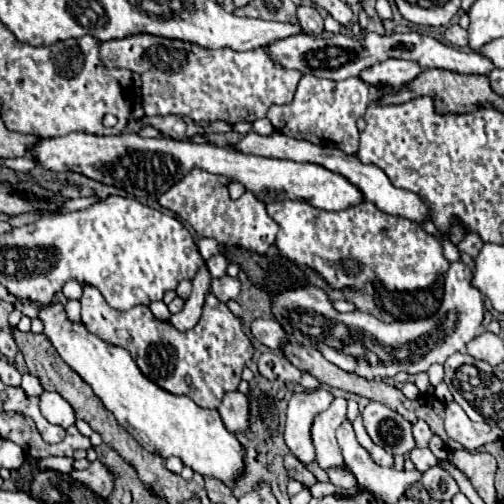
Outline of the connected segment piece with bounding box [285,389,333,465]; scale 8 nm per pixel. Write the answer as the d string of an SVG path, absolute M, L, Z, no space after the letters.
M325 389L295 393L289 401L287 423L285 423L285 443L303 465L315 459L315 447L311 443L313 417L325 411L331 405L331 401L333 401L333 395Z

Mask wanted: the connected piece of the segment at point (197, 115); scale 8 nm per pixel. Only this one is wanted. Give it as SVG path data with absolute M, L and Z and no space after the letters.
M133 35L127 39L105 41L99 45L99 59L107 69L131 69L141 77L141 99L145 115L185 115L193 121L225 121L225 123L239 123L261 119L267 115L269 105L283 105L291 103L295 89L299 83L301 73L293 69L283 69L281 65L273 63L263 49L251 51L231 51L231 49L203 49L193 43L183 43L175 39L163 39L153 35Z

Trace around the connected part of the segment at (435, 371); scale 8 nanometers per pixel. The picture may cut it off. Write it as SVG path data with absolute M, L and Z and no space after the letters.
M431 365L427 375L429 375L429 383L431 383L431 391L429 393L433 393L435 387L443 381L443 365Z

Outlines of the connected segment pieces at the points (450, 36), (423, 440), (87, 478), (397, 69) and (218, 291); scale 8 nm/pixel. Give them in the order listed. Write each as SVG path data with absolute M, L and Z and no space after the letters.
M451 25L445 31L445 39L455 47L467 47L467 31L463 27L459 27L459 25Z
M417 421L413 425L413 437L415 437L415 445L417 447L427 447L429 445L429 439L431 439L431 429L427 427L427 423Z
M93 461L85 471L71 471L69 475L103 499L113 491L113 477L101 461Z
M387 59L383 63L377 63L375 67L369 67L367 71L361 71L359 77L371 85L371 87L403 87L405 83L413 81L421 73L421 67L417 63L405 61L405 59Z
M229 275L211 281L211 293L213 293L219 301L223 301L223 303L227 303L229 299L237 299L239 291L241 291L239 279L233 279L233 277L229 277Z

